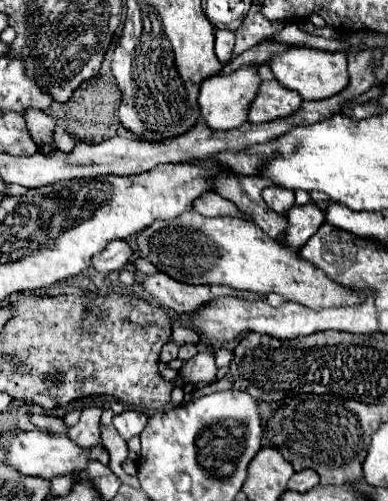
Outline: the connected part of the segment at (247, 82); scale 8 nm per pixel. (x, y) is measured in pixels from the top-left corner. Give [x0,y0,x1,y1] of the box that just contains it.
[198,67,260,131]

